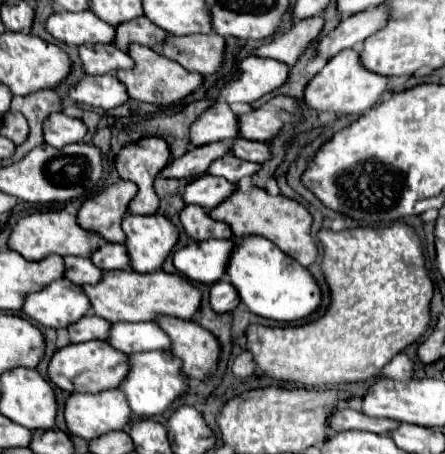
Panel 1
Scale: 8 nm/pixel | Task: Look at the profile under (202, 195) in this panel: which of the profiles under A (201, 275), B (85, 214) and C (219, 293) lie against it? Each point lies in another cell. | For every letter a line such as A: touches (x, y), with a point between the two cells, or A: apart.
A: apart
B: apart
C: apart

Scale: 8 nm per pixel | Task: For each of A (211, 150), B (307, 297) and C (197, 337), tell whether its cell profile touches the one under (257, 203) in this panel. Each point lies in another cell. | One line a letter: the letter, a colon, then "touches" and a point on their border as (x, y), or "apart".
A: apart
B: touches (275, 245)
C: apart

